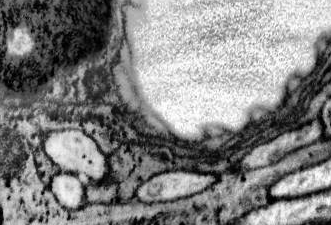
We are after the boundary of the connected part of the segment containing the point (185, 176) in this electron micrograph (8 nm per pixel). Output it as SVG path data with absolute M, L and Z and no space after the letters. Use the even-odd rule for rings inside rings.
M168 171L168 173L154 175L146 183L142 183L142 187L138 187L138 191L136 191L136 197L144 203L174 201L174 199L182 199L182 197L200 193L216 181L218 181L218 177L214 173Z

